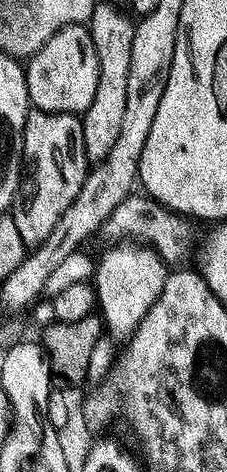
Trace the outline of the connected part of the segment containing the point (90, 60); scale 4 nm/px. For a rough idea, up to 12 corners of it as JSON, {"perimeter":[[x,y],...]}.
{"perimeter":[[86,26],[26,60],[31,107],[79,115],[97,93]]}

